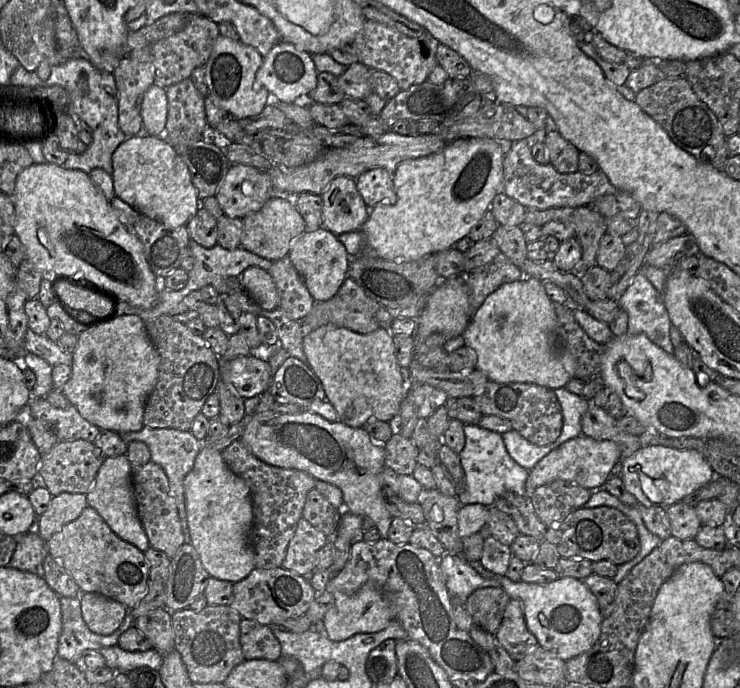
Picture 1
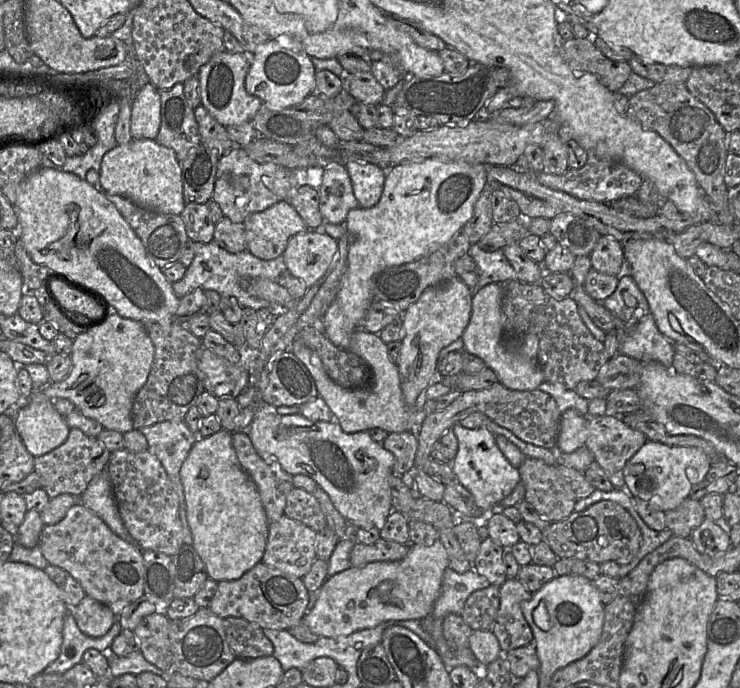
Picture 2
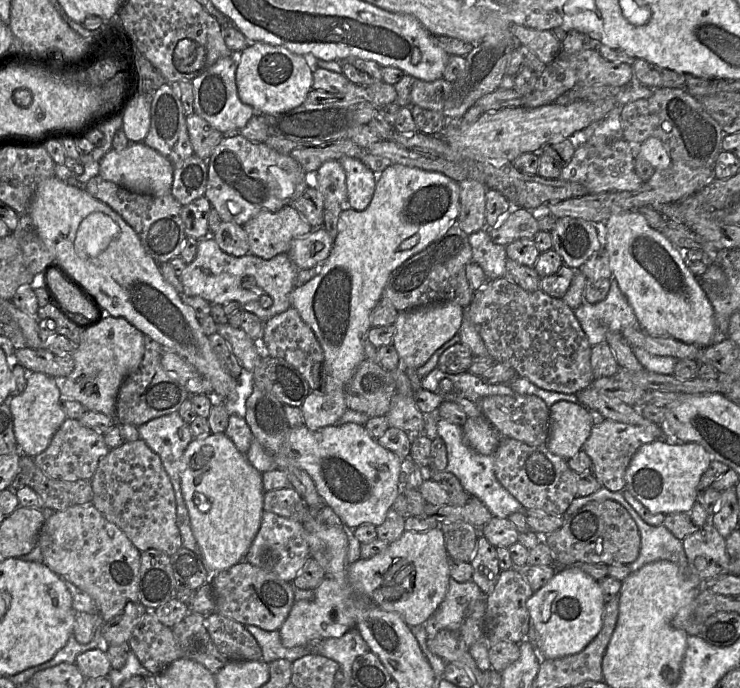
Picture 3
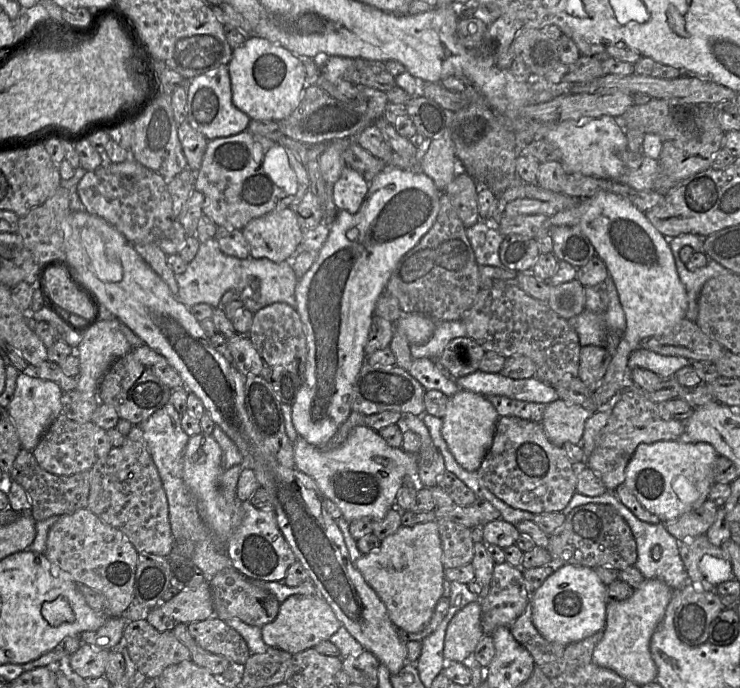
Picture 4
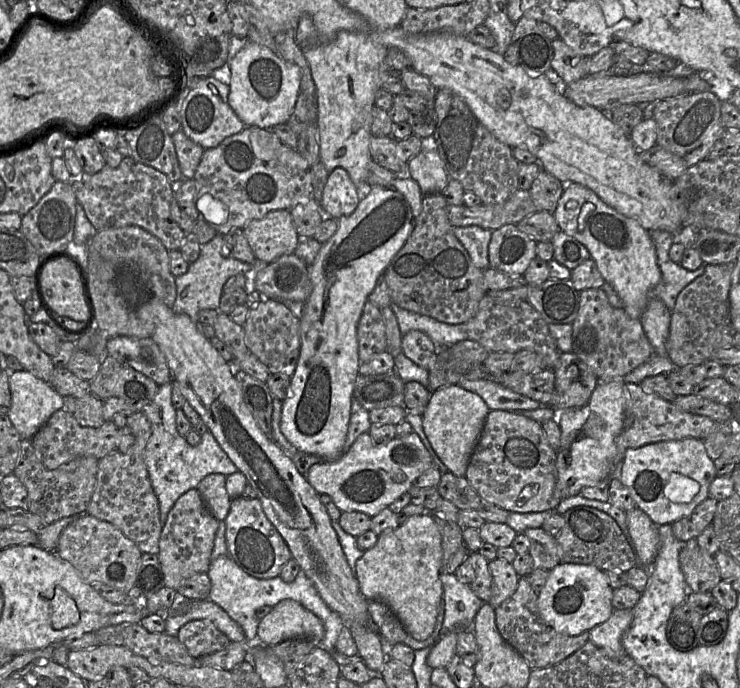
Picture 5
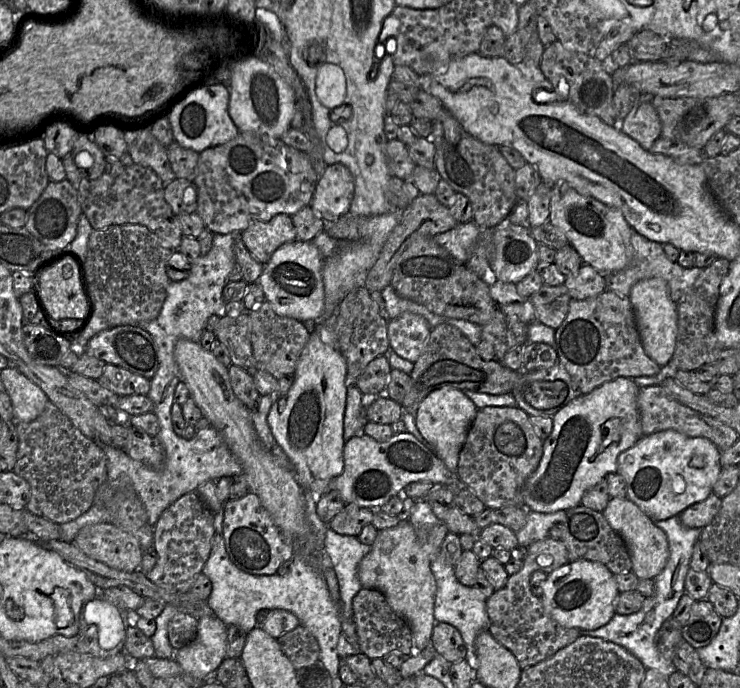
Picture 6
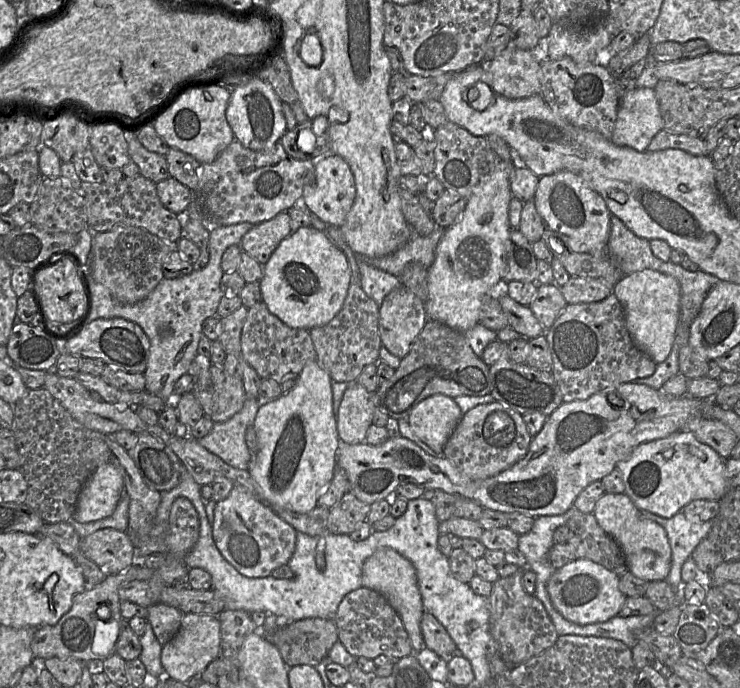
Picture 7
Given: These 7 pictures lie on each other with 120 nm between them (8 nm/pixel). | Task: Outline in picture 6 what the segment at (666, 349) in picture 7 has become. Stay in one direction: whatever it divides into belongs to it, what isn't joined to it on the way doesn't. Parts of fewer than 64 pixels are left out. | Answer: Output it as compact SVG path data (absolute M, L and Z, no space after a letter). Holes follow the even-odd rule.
M662 278L640 280L632 287L628 298L646 354L660 367L665 366L673 357L677 337L677 304L670 297L666 281Z

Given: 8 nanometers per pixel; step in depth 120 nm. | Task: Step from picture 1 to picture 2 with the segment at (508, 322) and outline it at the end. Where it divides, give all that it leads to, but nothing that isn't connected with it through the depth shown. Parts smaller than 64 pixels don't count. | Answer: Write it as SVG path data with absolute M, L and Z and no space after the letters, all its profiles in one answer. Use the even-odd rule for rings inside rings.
M501 283L488 284L473 293L471 317L461 336L463 350L482 359L495 372L498 382L506 388L517 391L535 390L546 382L537 362L537 338L534 335L515 341L509 338L502 311L503 296L504 287Z

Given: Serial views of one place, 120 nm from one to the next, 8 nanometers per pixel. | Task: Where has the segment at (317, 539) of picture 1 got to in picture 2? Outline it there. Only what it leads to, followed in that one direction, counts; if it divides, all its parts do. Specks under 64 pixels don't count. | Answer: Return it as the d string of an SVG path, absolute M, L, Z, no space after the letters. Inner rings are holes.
M283 515L271 522L262 563L303 578L316 557L317 532L302 522Z

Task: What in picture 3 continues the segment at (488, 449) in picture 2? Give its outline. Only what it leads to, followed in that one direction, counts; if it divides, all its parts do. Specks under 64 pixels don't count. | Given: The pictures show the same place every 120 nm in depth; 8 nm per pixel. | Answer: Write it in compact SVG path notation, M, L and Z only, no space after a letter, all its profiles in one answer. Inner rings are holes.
M438 419L436 433L445 442L447 449L448 463L445 470L459 479L467 493L479 498L495 517L507 518L515 512L524 513L522 504L497 480L493 455L482 455L473 450L464 440L462 426Z

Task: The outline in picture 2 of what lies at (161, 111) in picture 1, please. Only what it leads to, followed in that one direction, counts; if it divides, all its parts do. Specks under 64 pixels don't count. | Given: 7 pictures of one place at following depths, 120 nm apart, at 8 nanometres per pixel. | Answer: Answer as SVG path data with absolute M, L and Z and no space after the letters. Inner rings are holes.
M147 83L132 100L130 124L132 138L155 140L160 123L160 91L152 83Z

